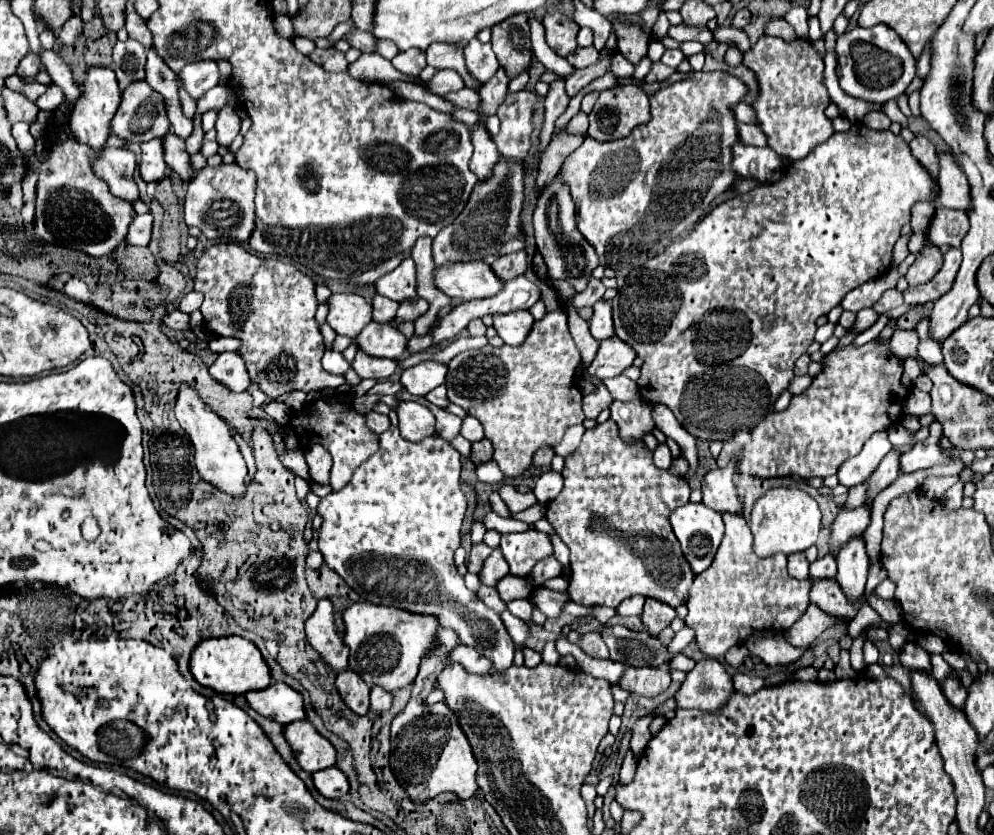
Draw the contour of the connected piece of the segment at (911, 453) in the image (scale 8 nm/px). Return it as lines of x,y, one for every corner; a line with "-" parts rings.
936,422
936,424
930,426
930,436
924,442
916,444
912,450
908,450
900,456
900,470
910,474
910,472
916,472
916,470
926,470
928,464
946,464
946,462
950,462
942,454
942,450
938,448
940,438
942,438
942,428

